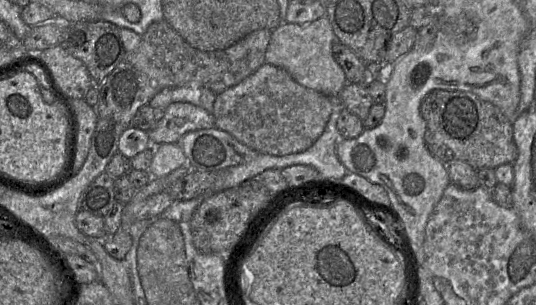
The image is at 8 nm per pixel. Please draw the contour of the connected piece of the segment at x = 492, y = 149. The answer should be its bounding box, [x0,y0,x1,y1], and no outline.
[420,90,517,170]

